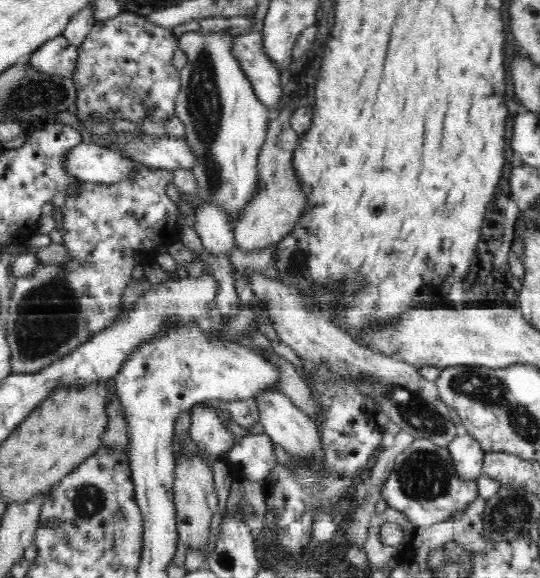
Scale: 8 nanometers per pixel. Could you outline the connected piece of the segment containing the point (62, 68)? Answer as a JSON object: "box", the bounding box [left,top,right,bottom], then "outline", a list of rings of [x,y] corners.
{"box":[26,37,78,77],"outline":[[[53,37],[40,45],[26,61],[35,71],[58,77],[72,77],[77,65],[78,48],[67,43],[66,37]]]}

